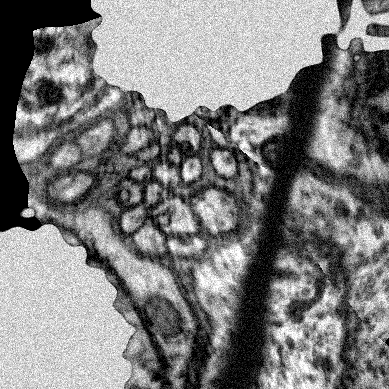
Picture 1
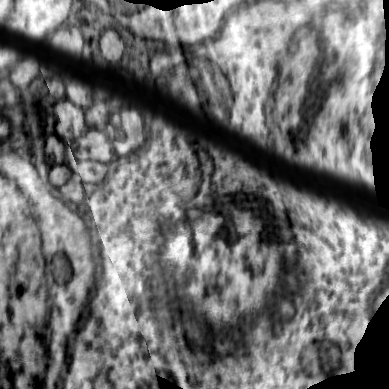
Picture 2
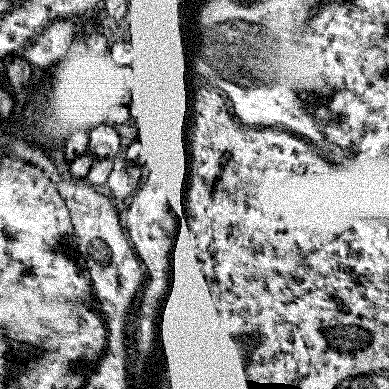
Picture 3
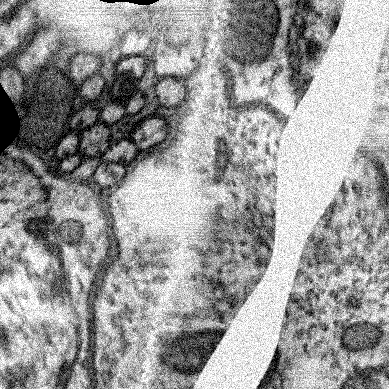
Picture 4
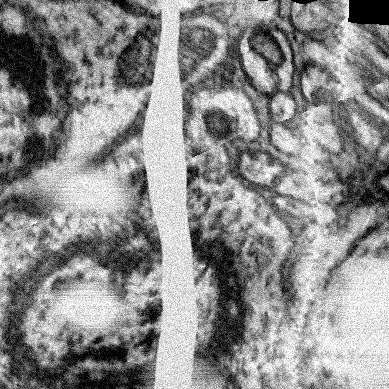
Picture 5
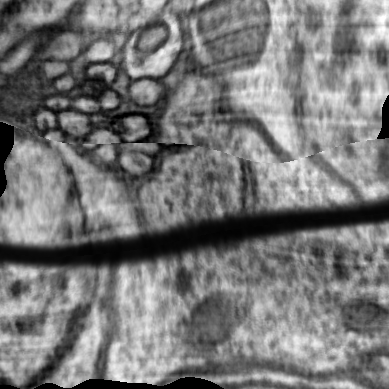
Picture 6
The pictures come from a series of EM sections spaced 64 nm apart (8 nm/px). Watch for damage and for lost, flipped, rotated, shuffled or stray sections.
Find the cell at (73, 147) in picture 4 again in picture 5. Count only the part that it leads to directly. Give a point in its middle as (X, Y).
(334, 193)

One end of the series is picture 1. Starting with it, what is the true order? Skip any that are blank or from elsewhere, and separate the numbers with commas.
1, 5, 2, 6, 4, 3

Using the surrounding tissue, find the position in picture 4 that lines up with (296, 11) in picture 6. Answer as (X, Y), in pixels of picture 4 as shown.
(312, 14)

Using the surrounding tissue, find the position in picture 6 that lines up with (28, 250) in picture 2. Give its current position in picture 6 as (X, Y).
(72, 230)

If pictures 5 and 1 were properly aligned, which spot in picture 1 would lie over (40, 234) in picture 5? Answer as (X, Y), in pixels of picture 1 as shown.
(334, 228)

